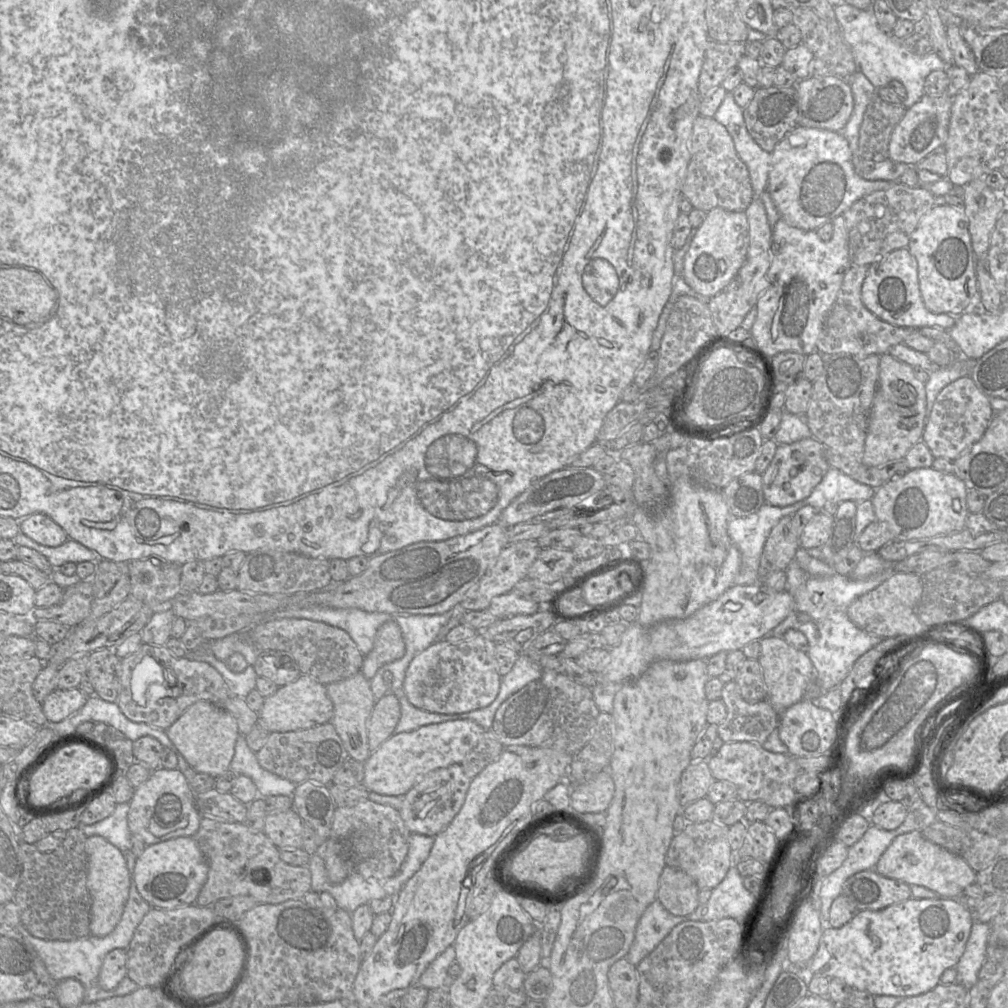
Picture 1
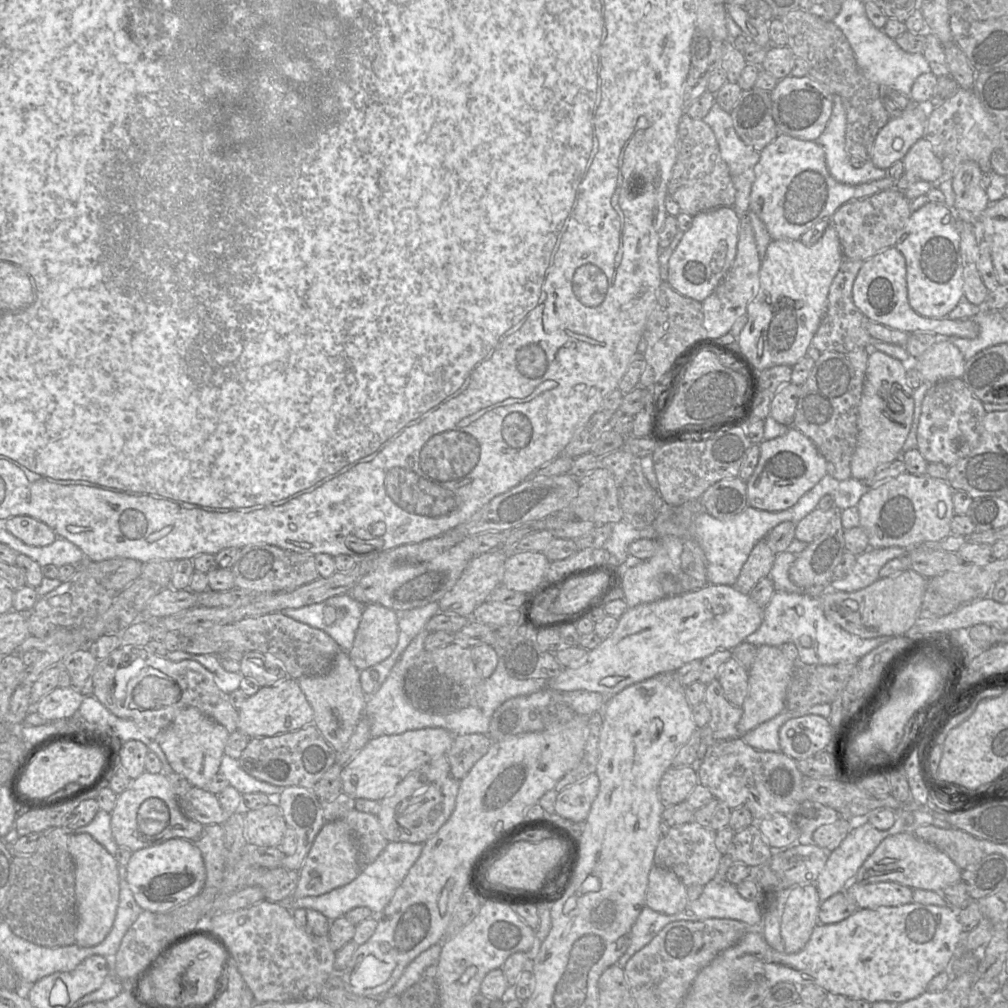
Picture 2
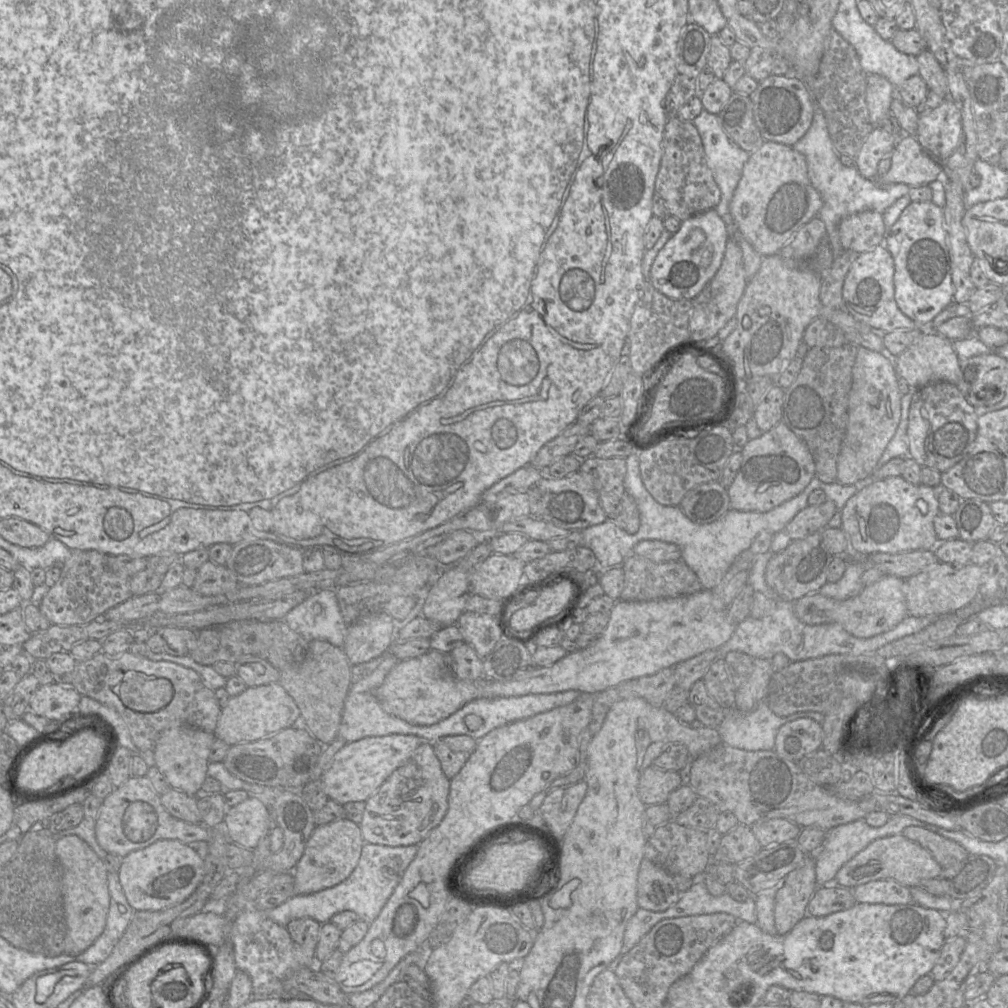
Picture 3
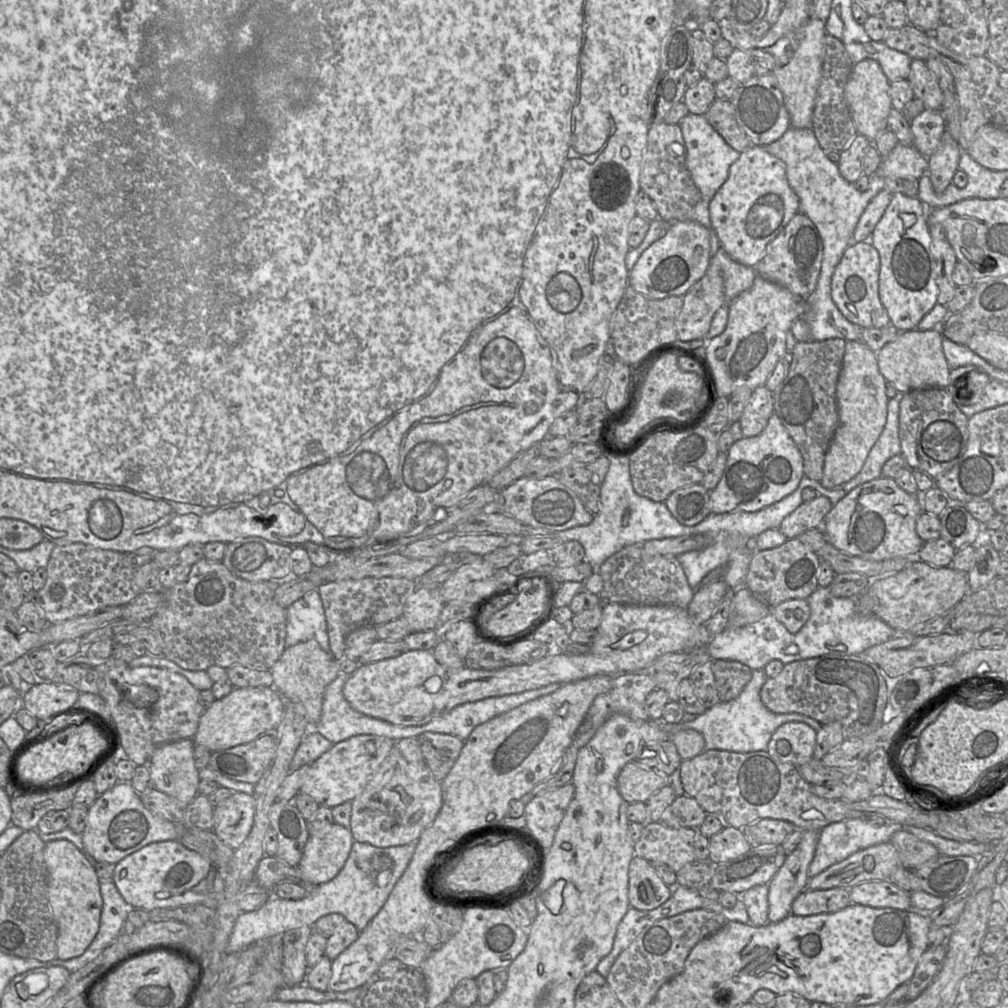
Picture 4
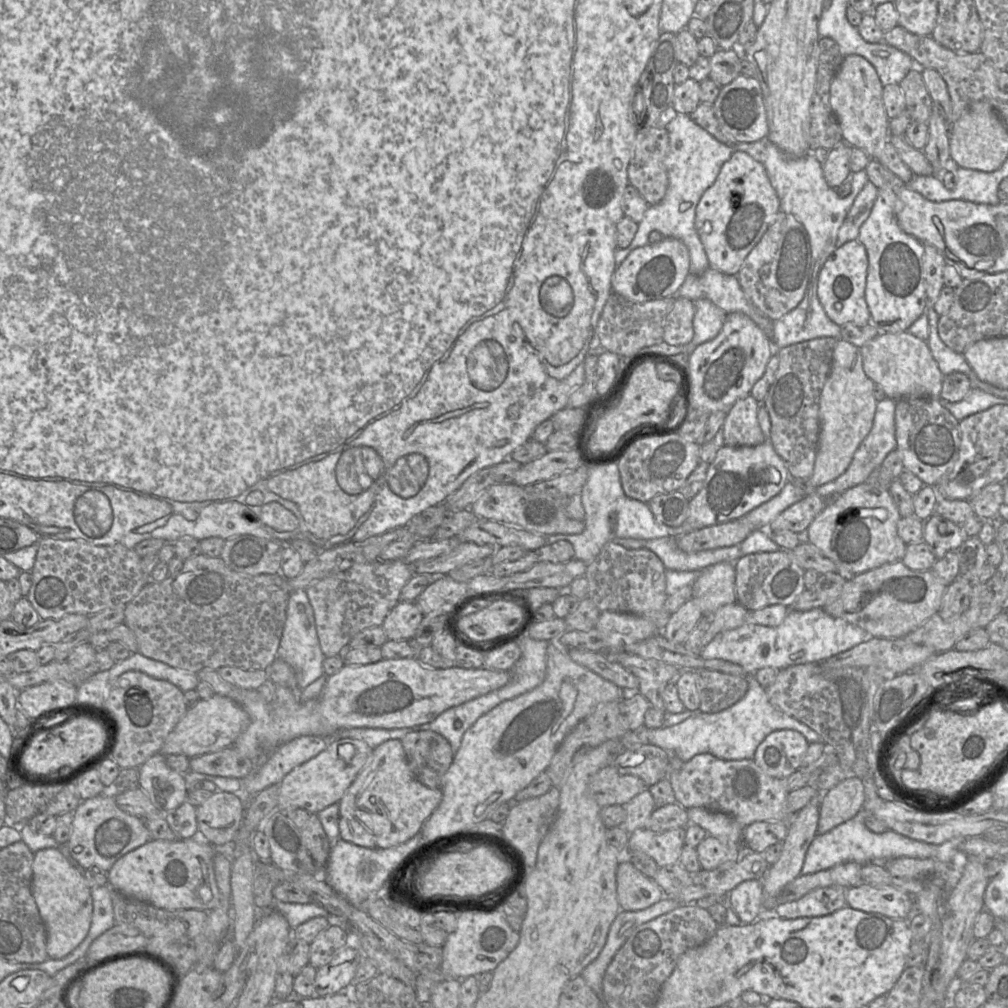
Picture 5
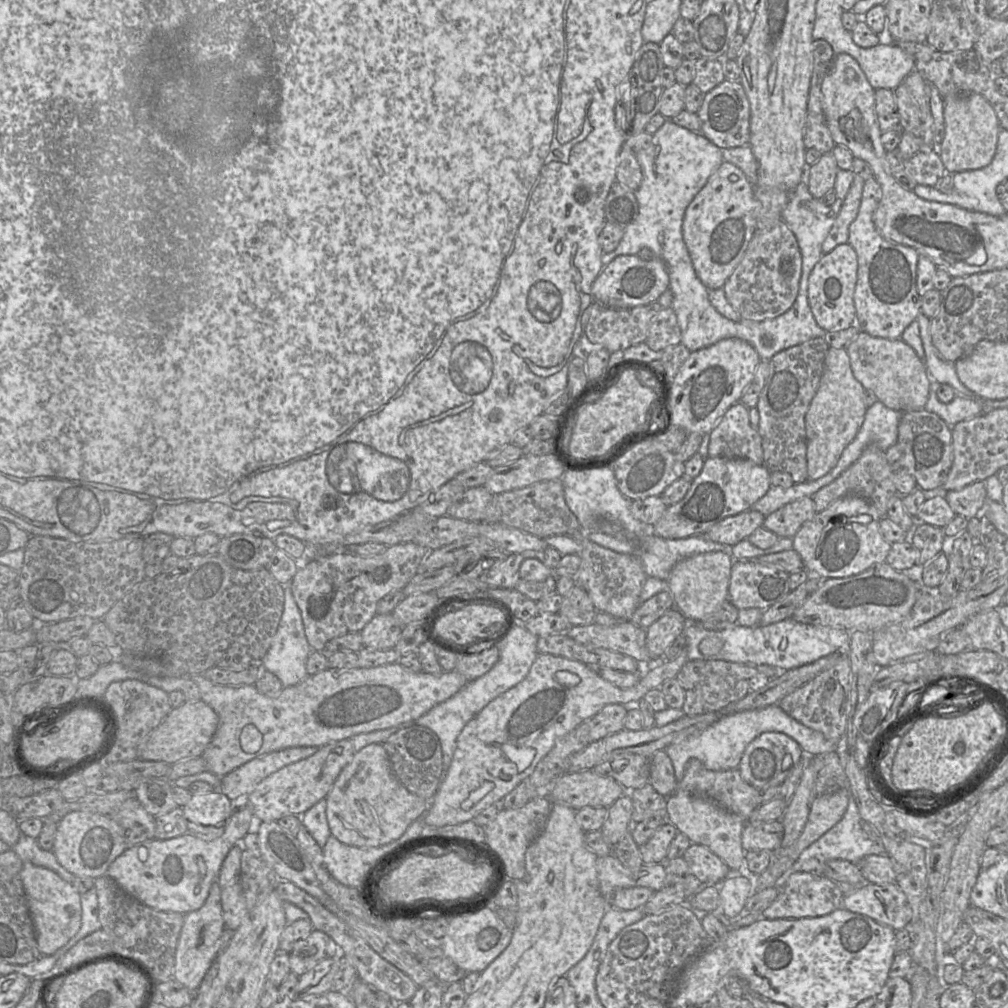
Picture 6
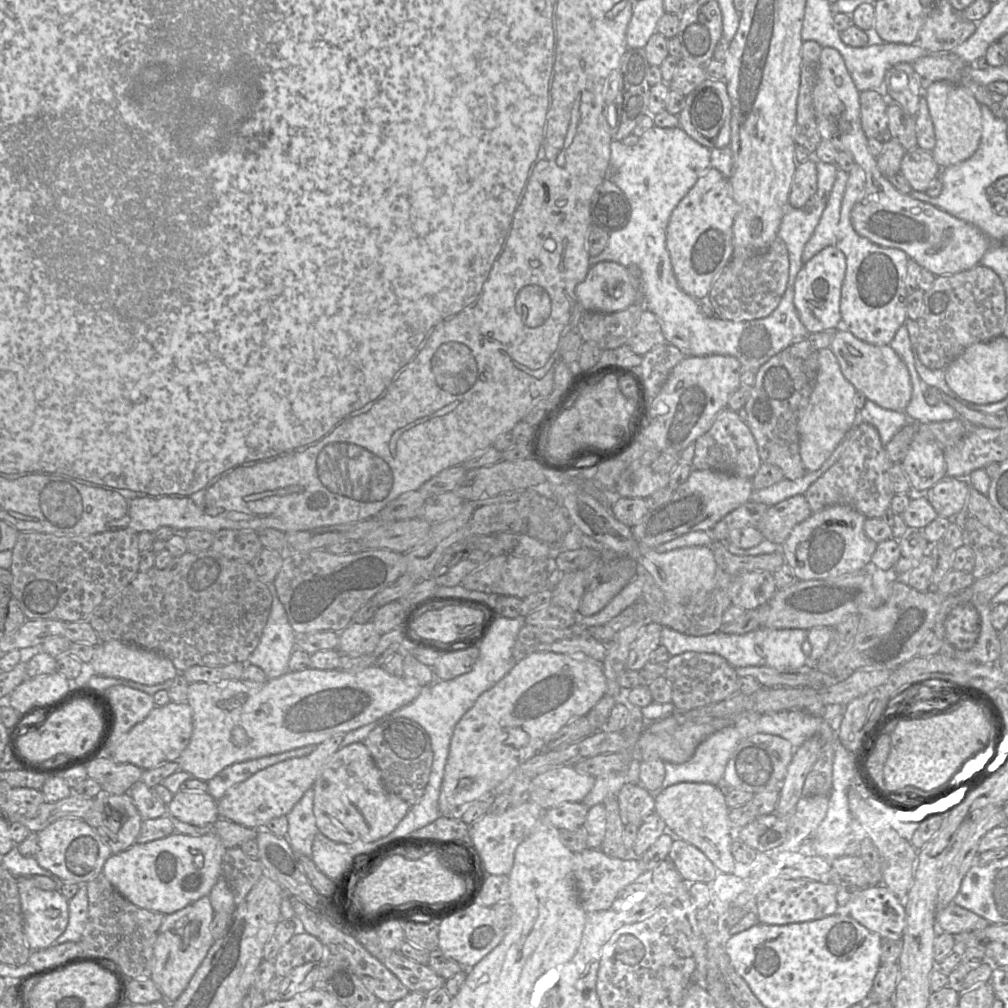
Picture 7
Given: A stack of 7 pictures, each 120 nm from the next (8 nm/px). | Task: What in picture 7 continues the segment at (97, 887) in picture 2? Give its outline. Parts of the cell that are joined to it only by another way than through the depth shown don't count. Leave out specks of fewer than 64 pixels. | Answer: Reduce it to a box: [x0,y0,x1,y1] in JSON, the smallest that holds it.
[17,877,69,951]

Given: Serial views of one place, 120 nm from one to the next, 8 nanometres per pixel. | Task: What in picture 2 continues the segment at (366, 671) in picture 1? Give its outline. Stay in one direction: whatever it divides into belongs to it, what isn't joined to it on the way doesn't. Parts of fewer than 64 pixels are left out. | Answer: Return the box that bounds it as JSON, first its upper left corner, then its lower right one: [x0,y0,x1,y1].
[348,604,397,671]

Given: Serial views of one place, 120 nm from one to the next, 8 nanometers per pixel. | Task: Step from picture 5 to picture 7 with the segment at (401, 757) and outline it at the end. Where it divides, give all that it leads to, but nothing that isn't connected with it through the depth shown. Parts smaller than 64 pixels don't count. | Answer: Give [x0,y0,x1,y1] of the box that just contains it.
[312,742,411,843]

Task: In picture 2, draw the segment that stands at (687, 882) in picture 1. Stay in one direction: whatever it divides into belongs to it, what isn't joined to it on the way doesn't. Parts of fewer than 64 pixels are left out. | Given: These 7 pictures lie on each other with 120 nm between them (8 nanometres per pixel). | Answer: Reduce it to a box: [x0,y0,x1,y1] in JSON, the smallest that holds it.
[646,866,689,915]

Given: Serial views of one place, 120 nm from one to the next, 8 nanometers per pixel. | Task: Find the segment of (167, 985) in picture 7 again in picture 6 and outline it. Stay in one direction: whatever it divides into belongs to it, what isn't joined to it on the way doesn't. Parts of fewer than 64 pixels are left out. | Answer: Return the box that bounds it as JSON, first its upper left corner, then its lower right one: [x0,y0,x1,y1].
[174,881,224,991]

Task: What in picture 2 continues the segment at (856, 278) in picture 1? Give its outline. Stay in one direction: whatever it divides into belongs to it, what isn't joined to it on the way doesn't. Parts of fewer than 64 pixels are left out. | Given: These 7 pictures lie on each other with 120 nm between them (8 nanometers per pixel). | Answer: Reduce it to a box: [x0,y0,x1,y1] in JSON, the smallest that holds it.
[811,259,881,353]

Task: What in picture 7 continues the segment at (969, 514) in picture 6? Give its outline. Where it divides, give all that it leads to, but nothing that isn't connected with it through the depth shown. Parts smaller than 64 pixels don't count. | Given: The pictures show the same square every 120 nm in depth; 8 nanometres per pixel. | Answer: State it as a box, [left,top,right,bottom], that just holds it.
[925,476,970,519]

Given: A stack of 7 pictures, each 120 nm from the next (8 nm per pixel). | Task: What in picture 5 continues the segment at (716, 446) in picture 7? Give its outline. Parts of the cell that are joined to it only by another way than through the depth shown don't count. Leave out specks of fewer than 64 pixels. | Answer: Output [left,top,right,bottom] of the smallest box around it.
[721,394,765,446]

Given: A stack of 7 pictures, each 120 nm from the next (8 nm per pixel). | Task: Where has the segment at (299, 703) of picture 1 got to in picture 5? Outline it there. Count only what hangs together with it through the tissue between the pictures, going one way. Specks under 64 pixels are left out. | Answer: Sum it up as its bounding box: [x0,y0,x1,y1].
[160,694,249,758]

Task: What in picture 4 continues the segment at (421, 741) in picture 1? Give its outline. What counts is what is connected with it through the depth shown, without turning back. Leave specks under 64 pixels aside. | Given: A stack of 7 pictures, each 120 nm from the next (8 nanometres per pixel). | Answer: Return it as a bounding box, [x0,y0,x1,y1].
[300,734,396,808]

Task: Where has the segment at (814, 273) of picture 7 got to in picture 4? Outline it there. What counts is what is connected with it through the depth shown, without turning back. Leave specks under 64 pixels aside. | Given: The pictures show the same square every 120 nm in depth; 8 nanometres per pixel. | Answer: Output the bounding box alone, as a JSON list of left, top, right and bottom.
[831,240,891,328]

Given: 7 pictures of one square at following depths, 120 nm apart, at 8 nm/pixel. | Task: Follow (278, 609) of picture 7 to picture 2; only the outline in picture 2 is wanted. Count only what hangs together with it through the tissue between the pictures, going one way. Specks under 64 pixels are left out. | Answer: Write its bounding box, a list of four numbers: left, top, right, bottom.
[282,593,364,652]

